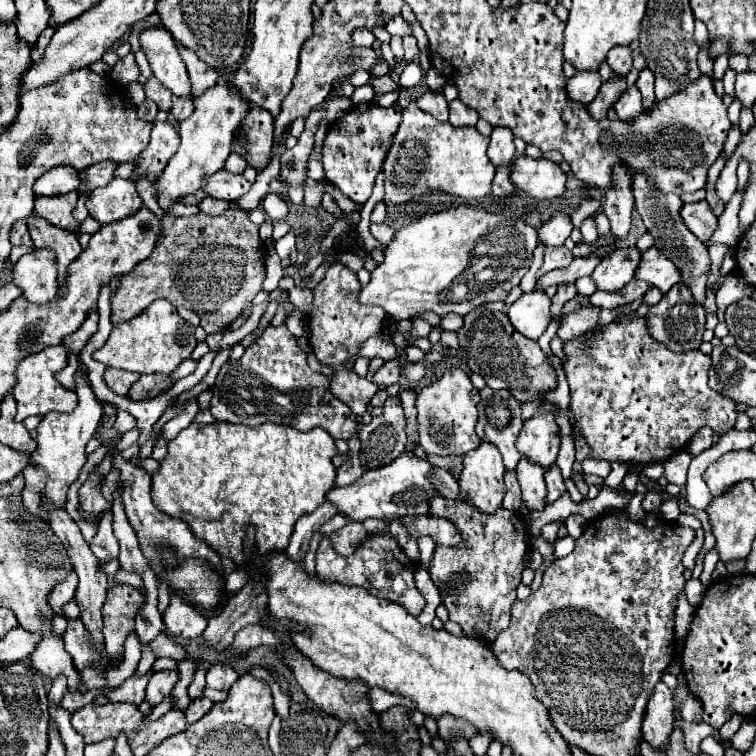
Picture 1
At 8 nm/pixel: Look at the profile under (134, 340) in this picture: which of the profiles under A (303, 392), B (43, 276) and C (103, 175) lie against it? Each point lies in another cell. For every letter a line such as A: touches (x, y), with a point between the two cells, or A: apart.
A: apart
B: apart
C: apart

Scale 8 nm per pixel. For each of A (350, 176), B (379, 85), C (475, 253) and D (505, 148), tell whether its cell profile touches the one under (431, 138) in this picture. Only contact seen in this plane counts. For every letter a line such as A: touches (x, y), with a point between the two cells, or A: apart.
A: touches (393, 138)
B: apart
C: touches (470, 203)
D: touches (487, 154)

